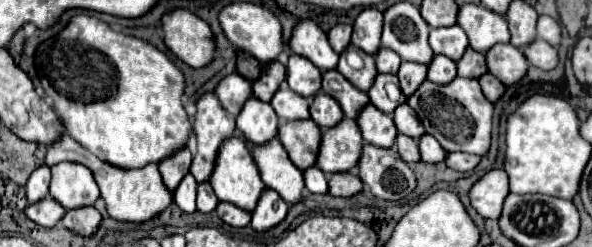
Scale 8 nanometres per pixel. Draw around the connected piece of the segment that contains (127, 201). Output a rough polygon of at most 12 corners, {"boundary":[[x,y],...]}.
{"boundary":[[69,135],[47,147],[47,165],[93,173],[107,215],[145,223],[171,205],[157,165],[117,169]]}

